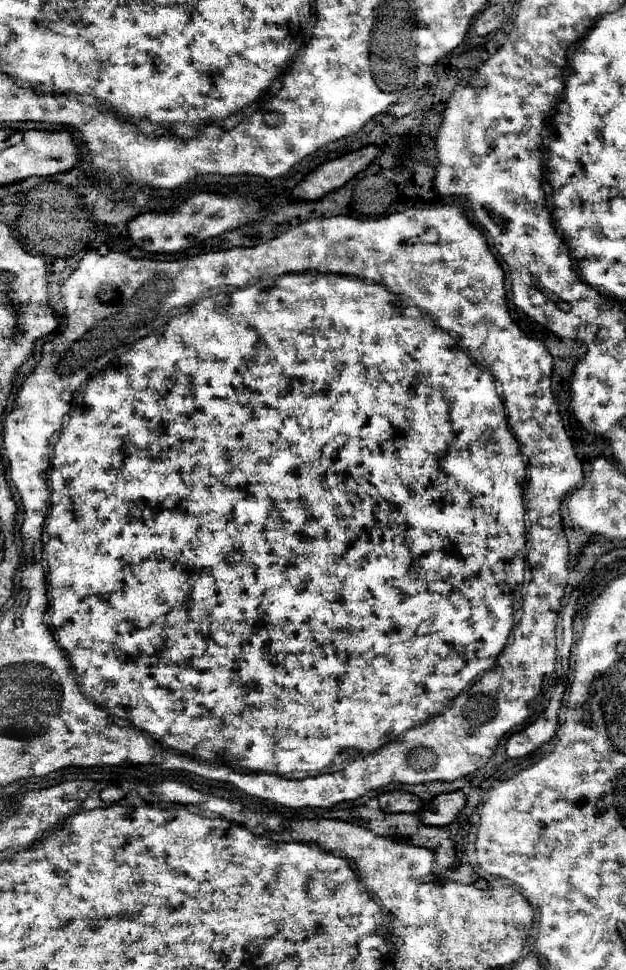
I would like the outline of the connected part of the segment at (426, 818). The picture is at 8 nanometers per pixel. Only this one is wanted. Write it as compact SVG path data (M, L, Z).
M462 790L440 794L424 806L420 818L428 826L448 826L456 820L464 804L466 804L466 796Z

